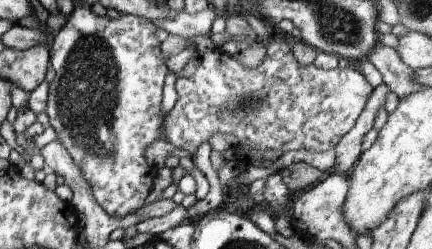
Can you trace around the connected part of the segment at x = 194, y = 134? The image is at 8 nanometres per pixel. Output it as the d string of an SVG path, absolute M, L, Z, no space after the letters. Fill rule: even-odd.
M272 40L266 45L268 49L264 61L256 69L247 69L238 60L234 60L232 56L229 56L222 47L215 48L214 50L208 50L203 56L199 56L200 62L197 67L196 73L191 78L178 78L176 81L176 91L179 95L179 99L166 116L163 121L163 136L168 143L179 147L180 149L185 149L188 153L194 153L197 151L199 146L205 142L210 141L210 139L217 133L229 133L238 138L237 146L240 150L240 155L238 158L240 160L246 157L251 157L251 164L256 164L256 166L266 166L269 165L274 159L281 156L289 151L298 150L309 150L309 151L319 151L325 152L335 149L336 144L354 127L354 124L358 121L361 113L364 111L364 107L372 94L374 85L372 85L372 80L360 71L356 64L352 64L346 68L334 68L331 70L321 70L316 68L316 66L308 66L307 68L302 68L298 65L293 54L293 48L291 44L286 44L286 42L280 42L280 40ZM242 145L247 145L250 147L247 152L243 151Z

